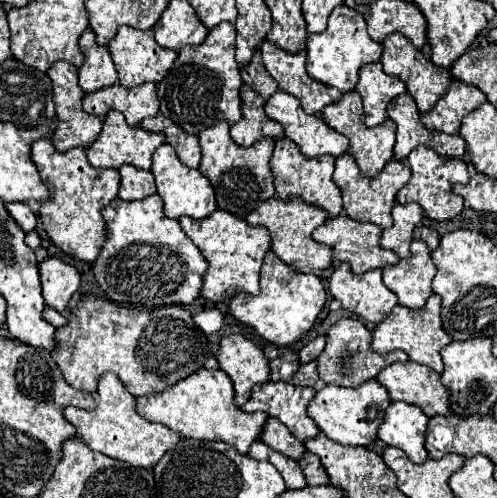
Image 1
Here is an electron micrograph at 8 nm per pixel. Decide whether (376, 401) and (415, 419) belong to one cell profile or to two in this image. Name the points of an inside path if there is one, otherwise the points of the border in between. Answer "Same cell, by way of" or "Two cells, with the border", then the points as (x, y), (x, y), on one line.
Two cells, with the border (377, 438), (378, 429), (380, 428), (380, 425), (384, 422), (384, 415), (386, 414), (388, 407), (393, 402)

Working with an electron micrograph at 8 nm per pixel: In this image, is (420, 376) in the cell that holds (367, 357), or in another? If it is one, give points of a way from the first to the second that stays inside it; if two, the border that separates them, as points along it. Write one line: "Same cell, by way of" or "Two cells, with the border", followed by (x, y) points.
Two cells, with the border (376, 378), (378, 376), (378, 373), (380, 373), (382, 369), (386, 369), (388, 365), (392, 365), (392, 363), (397, 362), (406, 362), (409, 360)

